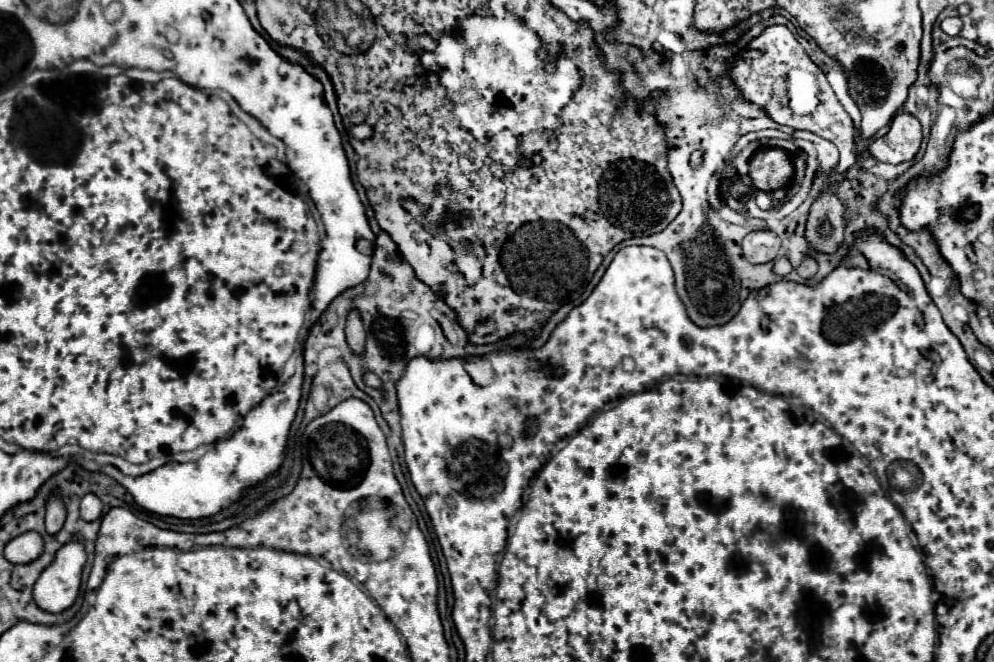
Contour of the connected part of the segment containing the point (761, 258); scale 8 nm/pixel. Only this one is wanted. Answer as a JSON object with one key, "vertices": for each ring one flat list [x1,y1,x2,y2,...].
{"vertices":[[753,231,743,239,743,255,749,263,769,263,777,257,781,239,773,231]]}

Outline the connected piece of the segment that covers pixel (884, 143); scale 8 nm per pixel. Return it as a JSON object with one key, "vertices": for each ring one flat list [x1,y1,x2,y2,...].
{"vertices":[[897,113,891,121,887,135,873,139,869,155,883,163,911,161,921,145,921,123,911,113]]}

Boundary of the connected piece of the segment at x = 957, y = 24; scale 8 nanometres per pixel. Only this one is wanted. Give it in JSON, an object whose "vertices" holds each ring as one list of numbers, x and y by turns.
{"vertices":[[949,17,949,19,941,21,941,29,951,37,955,37,961,31,961,27,963,27,963,23,961,23,959,17]]}

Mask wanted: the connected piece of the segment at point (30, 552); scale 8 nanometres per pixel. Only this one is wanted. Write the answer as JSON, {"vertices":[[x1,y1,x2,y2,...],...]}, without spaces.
{"vertices":[[35,531,15,537,5,547,5,559,13,565,27,565,35,561,41,553,43,553,43,539]]}

